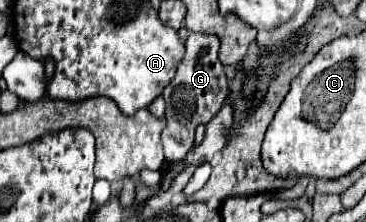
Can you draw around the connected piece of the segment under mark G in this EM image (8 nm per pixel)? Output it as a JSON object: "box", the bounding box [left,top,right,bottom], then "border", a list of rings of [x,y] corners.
{"box":[162,33,228,163],"border":[[[192,33],[186,39],[186,55],[180,63],[180,69],[176,71],[176,77],[166,85],[162,97],[166,101],[166,129],[162,131],[162,145],[164,155],[168,163],[184,159],[184,153],[194,143],[194,129],[200,123],[208,123],[224,103],[228,95],[228,77],[224,71],[224,65],[218,61],[218,49],[220,41],[216,35],[208,33]]]}

